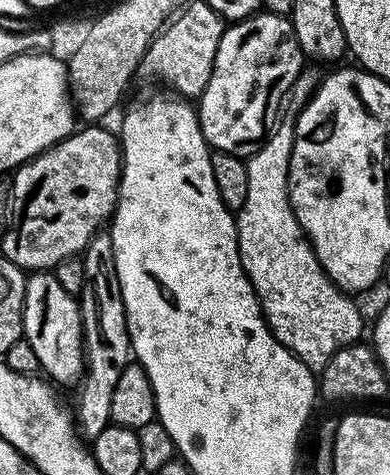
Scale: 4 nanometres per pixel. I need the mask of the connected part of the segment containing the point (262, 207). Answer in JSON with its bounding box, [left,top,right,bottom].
[235,68,365,371]

